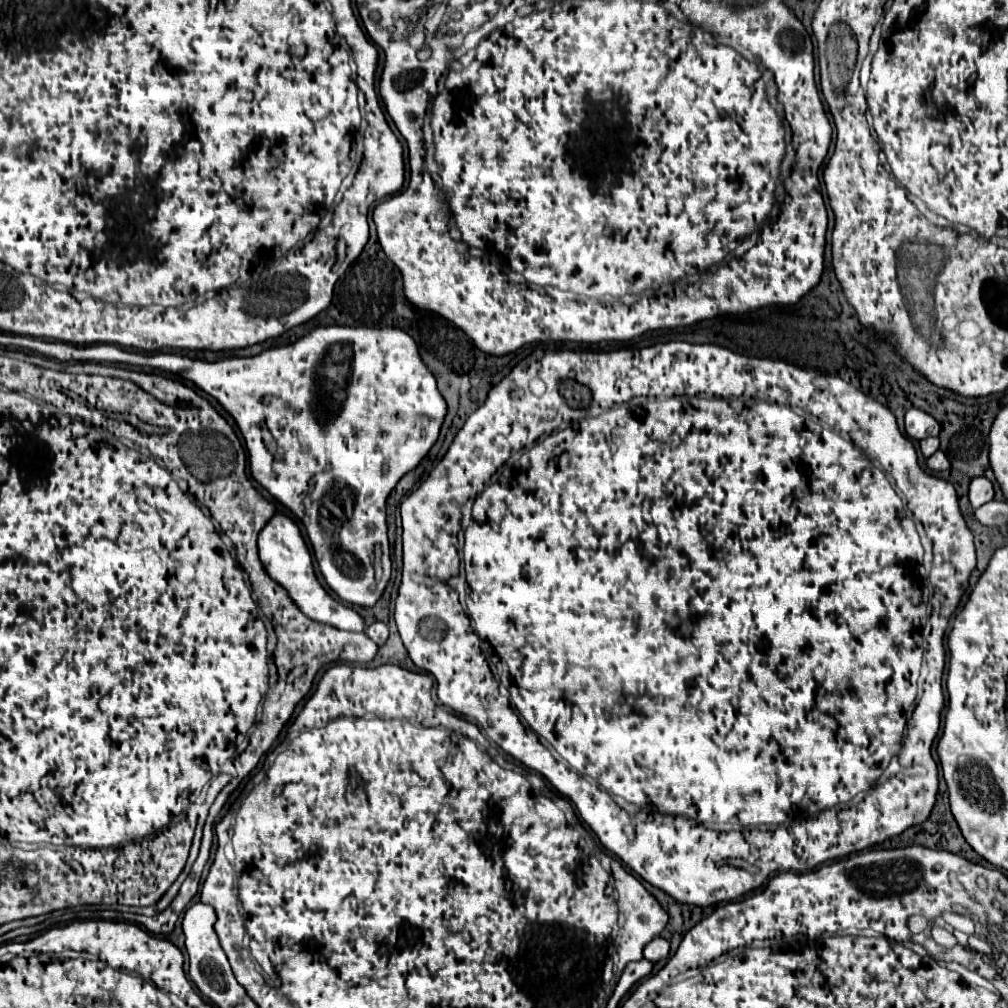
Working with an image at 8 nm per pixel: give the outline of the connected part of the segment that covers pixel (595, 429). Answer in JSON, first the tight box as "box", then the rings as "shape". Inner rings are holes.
{"box":[395,342,977,906],"shape":[[[667,342],[667,344],[655,344],[655,346],[647,346],[647,348],[641,348],[641,350],[625,350],[625,348],[623,348],[623,350],[613,350],[613,352],[579,352],[579,350],[555,350],[555,352],[553,352],[553,350],[543,350],[543,348],[537,348],[537,350],[533,350],[533,352],[531,352],[531,354],[529,354],[529,356],[527,356],[527,358],[525,358],[525,360],[521,360],[521,362],[519,362],[519,364],[517,364],[517,366],[515,366],[515,368],[513,368],[513,370],[511,370],[511,372],[509,372],[509,374],[507,374],[507,376],[505,376],[505,378],[503,378],[503,380],[501,380],[501,382],[499,382],[499,384],[497,384],[497,386],[493,386],[493,388],[491,388],[491,390],[489,390],[489,394],[487,394],[487,400],[485,400],[485,402],[483,402],[483,406],[479,406],[479,408],[477,408],[477,410],[475,410],[475,412],[473,412],[473,414],[471,414],[471,416],[469,416],[469,418],[467,418],[467,420],[465,420],[465,424],[463,424],[463,428],[461,428],[461,430],[459,430],[459,432],[457,432],[457,436],[455,436],[455,440],[453,440],[453,444],[451,444],[451,446],[449,446],[449,450],[447,450],[447,454],[445,454],[445,456],[443,456],[443,458],[441,458],[441,462],[439,462],[439,464],[437,464],[437,466],[435,466],[435,468],[433,468],[433,470],[431,470],[431,472],[429,472],[429,476],[427,476],[427,478],[425,478],[425,480],[423,480],[423,482],[421,482],[421,486],[419,486],[419,488],[417,488],[417,490],[413,490],[413,492],[411,492],[411,494],[409,494],[409,496],[407,496],[407,498],[405,498],[405,500],[403,500],[403,502],[401,502],[401,518],[403,518],[403,576],[401,576],[401,584],[399,584],[399,590],[397,590],[397,600],[395,600],[395,622],[397,622],[397,629],[398,629],[398,632],[399,632],[399,634],[401,634],[401,640],[403,640],[403,644],[405,644],[405,648],[407,648],[407,652],[409,652],[409,658],[411,658],[411,660],[413,660],[413,664],[415,664],[415,666],[419,666],[419,668],[421,668],[421,670],[425,670],[425,672],[429,672],[429,674],[433,674],[433,676],[435,676],[435,680],[437,680],[437,698],[439,698],[439,700],[441,700],[441,702],[443,702],[443,704],[445,704],[445,706],[449,706],[449,708],[451,708],[451,710],[453,710],[453,712],[457,712],[457,715],[459,715],[459,716],[463,716],[463,718],[467,718],[467,720],[473,720],[473,722],[479,722],[479,726],[481,726],[481,728],[483,728],[483,730],[485,730],[485,734],[487,734],[487,738],[489,738],[489,741],[490,741],[490,742],[491,742],[491,743],[493,743],[493,742],[494,742],[494,744],[496,744],[496,745],[497,745],[497,746],[500,746],[500,748],[503,748],[503,750],[505,750],[505,752],[507,752],[507,754],[509,754],[509,755],[511,755],[511,756],[513,756],[513,758],[515,758],[515,759],[516,759],[516,760],[518,760],[518,761],[519,761],[519,762],[520,762],[520,763],[522,763],[522,765],[524,765],[524,766],[527,766],[527,768],[528,768],[528,769],[530,769],[530,770],[533,770],[533,771],[536,771],[536,772],[537,772],[537,773],[539,773],[539,774],[540,774],[540,775],[543,775],[543,776],[545,776],[545,778],[547,778],[547,780],[549,780],[549,782],[551,782],[551,784],[553,784],[553,786],[555,786],[555,790],[557,790],[557,792],[559,792],[559,794],[561,794],[561,796],[565,796],[565,798],[569,798],[569,800],[571,800],[571,802],[573,802],[573,804],[575,804],[575,808],[577,808],[577,812],[579,812],[579,816],[581,816],[581,818],[583,818],[583,820],[585,820],[585,822],[587,822],[587,824],[589,824],[589,828],[591,828],[591,830],[593,830],[593,832],[595,832],[595,834],[597,834],[597,838],[599,838],[599,840],[601,840],[601,844],[603,844],[603,846],[605,846],[605,848],[607,848],[607,850],[609,850],[609,852],[613,852],[613,854],[615,854],[615,856],[619,856],[619,858],[621,858],[621,862],[623,862],[623,864],[627,864],[627,866],[629,866],[629,868],[631,868],[631,870],[633,870],[633,872],[635,872],[635,874],[639,874],[639,876],[641,876],[641,878],[643,878],[643,880],[647,880],[647,882],[649,882],[649,884],[653,884],[653,886],[655,886],[655,888],[659,888],[659,890],[663,890],[663,892],[667,892],[667,894],[669,894],[669,896],[671,896],[671,898],[675,898],[675,900],[677,900],[677,902],[683,902],[683,904],[693,904],[693,906],[713,906],[713,904],[719,904],[719,902],[731,902],[731,900],[737,900],[737,898],[741,898],[741,896],[743,896],[743,894],[747,894],[747,892],[753,892],[753,890],[757,890],[757,888],[759,888],[759,886],[761,886],[761,884],[763,884],[763,882],[765,882],[765,880],[767,880],[767,878],[771,878],[771,876],[773,876],[773,874],[777,874],[777,872],[783,872],[783,870],[793,870],[793,872],[809,872],[809,870],[813,870],[813,868],[817,868],[817,866],[819,866],[819,864],[823,864],[823,862],[829,862],[829,860],[839,860],[839,858],[845,858],[845,856],[849,856],[849,854],[851,854],[851,852],[859,852],[859,850],[863,850],[863,848],[869,848],[869,846],[875,846],[875,844],[881,844],[881,842],[885,842],[885,840],[889,840],[889,838],[893,838],[893,836],[899,836],[899,834],[901,834],[901,832],[903,832],[903,830],[907,830],[907,828],[909,828],[909,826],[915,826],[915,824],[923,824],[923,822],[925,822],[925,820],[927,820],[927,818],[929,818],[929,814],[931,814],[931,810],[933,810],[933,806],[935,806],[935,798],[937,798],[937,790],[939,790],[939,768],[937,768],[937,762],[935,762],[935,760],[933,760],[933,756],[931,756],[931,746],[933,746],[933,740],[935,740],[935,736],[937,736],[937,732],[939,732],[939,722],[941,722],[941,711],[942,711],[942,710],[943,710],[943,709],[944,709],[944,707],[945,707],[945,706],[944,706],[944,705],[945,705],[945,703],[944,703],[944,696],[943,696],[943,692],[942,692],[942,688],[941,688],[941,679],[942,679],[942,674],[943,674],[943,669],[944,669],[944,665],[945,665],[945,648],[943,648],[943,638],[945,638],[945,630],[947,630],[947,626],[949,626],[949,618],[951,618],[951,616],[953,616],[953,614],[955,614],[955,612],[957,612],[957,608],[959,608],[959,602],[961,602],[961,596],[963,596],[963,592],[965,592],[965,590],[967,590],[967,588],[969,588],[969,578],[971,578],[971,572],[973,572],[973,570],[975,570],[975,567],[976,567],[976,564],[977,564],[977,555],[976,555],[976,549],[975,549],[975,546],[973,546],[973,534],[971,534],[971,532],[969,532],[969,528],[967,528],[967,524],[965,524],[965,520],[963,520],[963,516],[961,516],[961,512],[959,512],[959,506],[957,506],[957,494],[955,494],[955,488],[953,488],[953,484],[951,484],[951,482],[945,482],[945,480],[941,480],[941,478],[939,478],[939,477],[937,477],[937,476],[935,476],[935,475],[934,475],[934,474],[931,474],[931,473],[930,473],[930,474],[929,474],[929,472],[928,472],[928,471],[926,471],[926,470],[924,470],[924,469],[923,469],[923,468],[921,468],[921,466],[919,466],[919,468],[917,468],[917,464],[919,464],[919,462],[918,462],[918,455],[917,455],[917,452],[915,452],[915,448],[913,448],[913,444],[911,444],[911,442],[909,442],[909,440],[907,440],[907,438],[903,438],[903,434],[901,434],[901,432],[899,432],[899,428],[897,428],[897,422],[895,422],[895,416],[893,416],[893,414],[891,414],[891,412],[889,412],[889,410],[887,410],[887,408],[885,408],[885,406],[881,406],[881,404],[879,404],[879,402],[875,402],[875,400],[871,400],[871,398],[867,398],[867,396],[865,396],[865,394],[863,394],[863,392],[861,392],[861,390],[857,390],[857,388],[853,388],[853,386],[849,386],[849,384],[847,384],[847,382],[843,382],[843,380],[841,380],[841,378],[833,378],[833,376],[821,376],[821,374],[817,374],[817,372],[809,372],[809,370],[801,370],[801,368],[797,368],[797,366],[793,366],[793,364],[787,364],[787,362],[785,362],[785,360],[783,360],[783,359],[780,359],[780,360],[779,360],[779,359],[770,359],[770,358],[747,358],[747,356],[741,356],[741,354],[735,354],[735,352],[731,352],[731,350],[727,350],[727,348],[721,348],[721,346],[716,346],[716,345],[713,345],[713,344],[689,344],[689,342]],[[535,378],[537,378],[537,380],[541,380],[541,382],[543,382],[543,384],[545,384],[545,392],[543,392],[543,394],[535,394],[535,392],[531,392],[531,386],[529,386],[529,382],[533,382],[533,380],[535,380]],[[469,498],[475,498],[475,502],[473,502],[473,520],[471,520],[471,524],[469,524],[469,528],[467,528],[467,530],[465,530],[465,544],[463,544],[463,562],[465,562],[465,572],[467,572],[467,588],[469,588],[469,596],[467,596],[467,608],[469,608],[469,616],[471,616],[471,618],[469,618],[469,616],[467,616],[467,614],[465,614],[465,612],[463,612],[463,608],[461,608],[461,604],[459,604],[459,602],[460,602],[460,601],[459,601],[459,599],[460,599],[460,598],[459,598],[459,594],[458,594],[458,598],[457,598],[457,593],[458,593],[458,592],[457,592],[457,590],[456,590],[456,588],[452,588],[452,587],[451,587],[451,586],[449,586],[449,584],[448,584],[448,583],[461,583],[461,581],[462,581],[462,583],[464,583],[464,580],[458,580],[458,579],[459,579],[459,578],[457,578],[457,576],[458,576],[458,573],[457,573],[457,572],[459,572],[459,565],[460,565],[460,557],[459,557],[459,548],[460,548],[460,545],[459,545],[459,536],[457,536],[457,534],[459,534],[459,530],[461,530],[461,519],[462,519],[462,513],[461,513],[461,510],[460,510],[460,506],[461,506],[461,504],[465,504],[465,502],[467,502],[467,500],[469,500]],[[907,506],[909,506],[909,510],[911,510],[911,512],[913,512],[913,516],[915,516],[915,518],[919,518],[919,520],[921,520],[921,524],[923,524],[923,528],[925,528],[925,532],[927,532],[927,536],[926,536],[926,535],[921,535],[921,534],[920,534],[920,533],[918,533],[918,531],[917,531],[917,529],[916,529],[916,525],[915,525],[915,521],[914,521],[914,520],[913,520],[913,518],[912,518],[912,515],[911,515],[911,514],[910,514],[910,513],[909,513],[909,511],[908,511],[908,508],[907,508]],[[922,537],[926,537],[926,538],[927,538],[927,539],[928,539],[928,541],[929,541],[929,543],[930,543],[930,544],[932,544],[932,542],[933,542],[933,562],[931,562],[931,584],[933,584],[933,588],[935,588],[935,594],[933,594],[933,598],[931,598],[931,606],[933,606],[933,614],[931,614],[931,634],[927,634],[927,644],[926,644],[926,641],[925,641],[925,638],[923,638],[923,626],[925,626],[925,624],[927,624],[927,618],[929,618],[929,614],[927,614],[927,606],[929,606],[929,594],[927,594],[927,580],[925,580],[925,568],[923,568],[923,546],[924,546],[924,545],[923,545],[923,544],[922,544],[922,542],[921,542],[921,541],[922,541],[922,540],[921,540],[921,538],[922,538]],[[535,734],[537,734],[537,736],[539,736],[539,738],[541,738],[541,740],[547,740],[547,742],[549,742],[549,744],[551,744],[551,746],[553,746],[553,748],[555,748],[555,750],[557,750],[557,752],[559,752],[559,760],[557,760],[557,758],[553,758],[553,754],[551,754],[551,752],[549,752],[549,748],[545,748],[545,746],[543,746],[543,744],[541,744],[541,740],[539,740],[539,738],[535,738]],[[895,754],[898,754],[898,755],[897,755],[897,757],[898,757],[898,760],[899,760],[899,763],[900,763],[900,765],[901,765],[901,770],[899,770],[899,772],[897,772],[897,774],[893,774],[893,776],[889,776],[889,778],[887,778],[887,780],[885,780],[885,784],[879,784],[879,786],[875,786],[875,784],[877,784],[877,780],[879,780],[879,778],[881,778],[881,774],[883,774],[883,772],[885,772],[885,768],[887,768],[887,766],[889,766],[889,762],[891,762],[891,758],[893,758],[893,756],[895,756]],[[859,792],[867,792],[867,794],[865,794],[865,798],[863,798],[863,802],[861,802],[861,808],[839,808],[839,806],[841,806],[841,804],[845,804],[845,802],[849,802],[849,800],[853,800],[853,798],[855,798],[855,796],[857,796],[857,794],[859,794]]]}

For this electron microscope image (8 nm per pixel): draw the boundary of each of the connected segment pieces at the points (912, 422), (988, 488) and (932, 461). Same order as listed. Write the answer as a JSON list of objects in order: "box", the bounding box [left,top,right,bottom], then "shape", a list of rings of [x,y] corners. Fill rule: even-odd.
[{"box":[905,408,939,440],"shape":[[[911,408],[907,414],[905,414],[905,432],[909,438],[915,438],[915,440],[923,440],[927,436],[937,436],[939,434],[939,424],[933,416],[917,410],[917,408]]]},{"box":[969,476,993,508],"shape":[[[979,476],[979,478],[973,478],[971,484],[969,484],[969,502],[973,508],[979,508],[983,506],[985,502],[993,500],[993,484],[985,478],[985,476]]]},{"box":[927,450,949,472],"shape":[[[937,450],[931,458],[927,458],[927,468],[929,470],[933,470],[933,472],[937,472],[937,470],[947,470],[949,468],[949,460],[945,458],[945,454],[941,452],[941,450]]]}]

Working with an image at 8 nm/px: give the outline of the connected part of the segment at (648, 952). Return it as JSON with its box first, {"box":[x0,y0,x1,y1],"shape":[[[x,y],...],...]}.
{"box":[643,938,669,962],"shape":[[[655,938],[655,940],[651,940],[651,942],[645,946],[643,954],[645,954],[645,958],[651,960],[651,962],[663,960],[663,958],[667,958],[667,954],[669,954],[669,942],[667,942],[665,938]]]}

